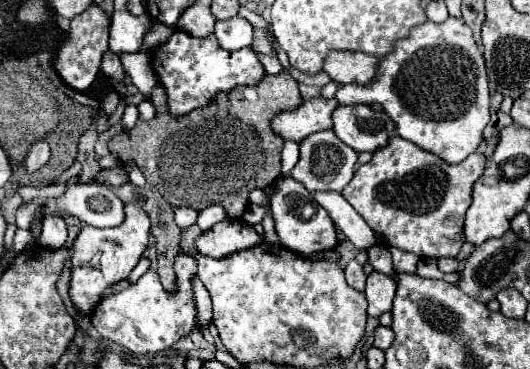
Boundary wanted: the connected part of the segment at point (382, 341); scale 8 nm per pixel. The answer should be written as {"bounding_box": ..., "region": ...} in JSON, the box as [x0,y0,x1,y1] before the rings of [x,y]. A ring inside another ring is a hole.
{"bounding_box":[375,327,393,351],"region":[[[377,327],[377,331],[375,331],[375,347],[377,349],[381,349],[381,351],[385,351],[385,349],[389,349],[391,347],[391,343],[393,343],[393,329],[391,327]]]}

